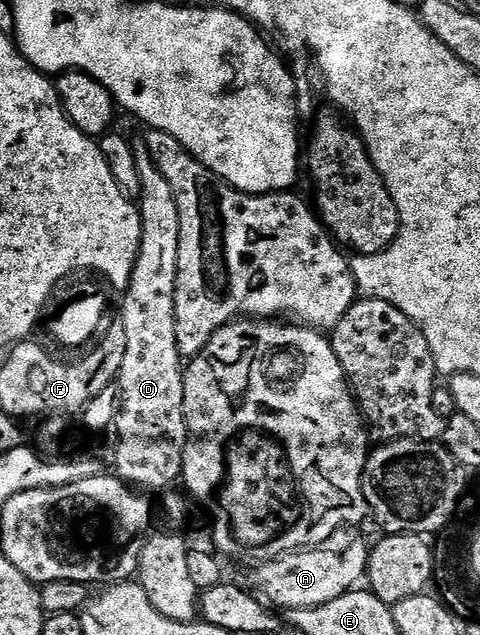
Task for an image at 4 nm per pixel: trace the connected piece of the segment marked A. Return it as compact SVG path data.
M339 531L323 547L282 555L261 563L254 574L254 582L265 599L277 609L299 610L319 607L355 589L365 577L369 558L369 543L356 536L355 531Z

